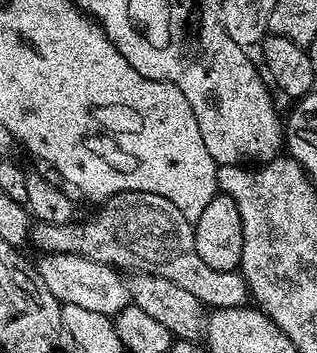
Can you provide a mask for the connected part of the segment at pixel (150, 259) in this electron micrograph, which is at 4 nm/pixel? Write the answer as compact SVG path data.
M126 191L107 198L103 205L104 209L85 221L74 219L65 225L33 224L31 244L36 244L41 254L73 253L121 271L132 269L128 271L133 274L162 275L162 279L178 283L178 287L190 291L190 295L212 309L249 304L250 290L244 276L234 269L214 271L214 267L206 267L198 255L198 247L194 247L193 222L188 221L170 199L142 191Z

